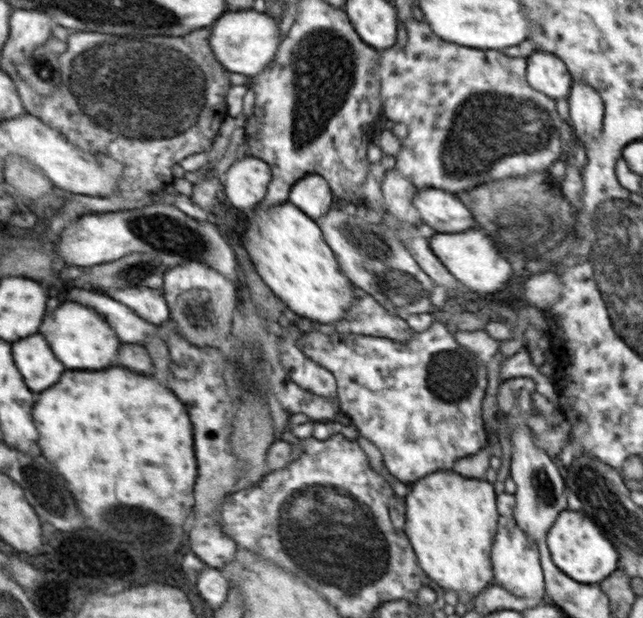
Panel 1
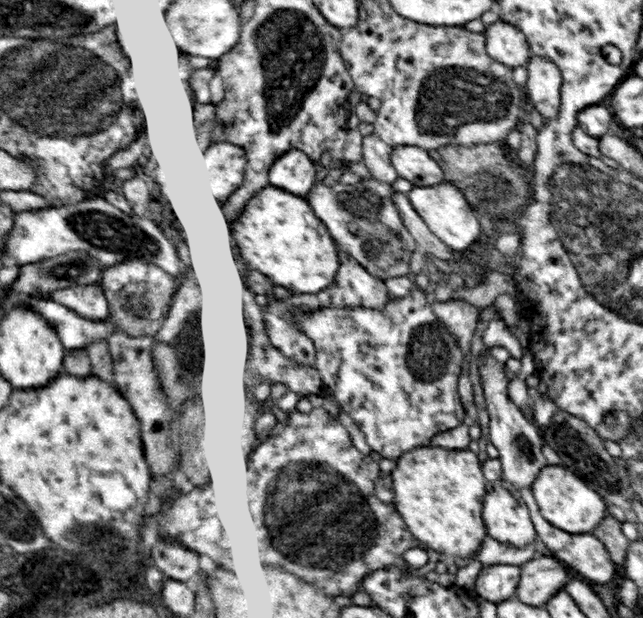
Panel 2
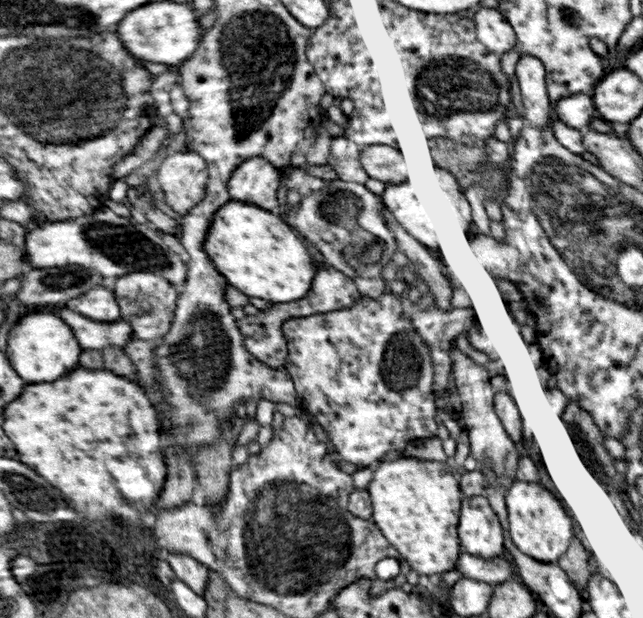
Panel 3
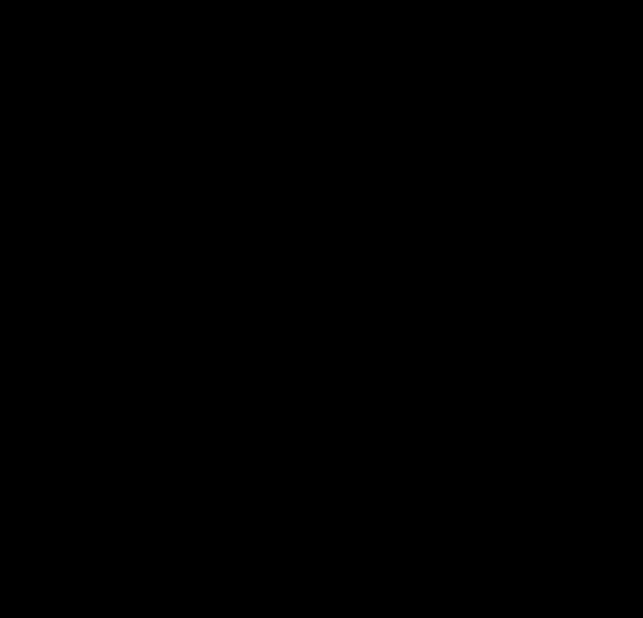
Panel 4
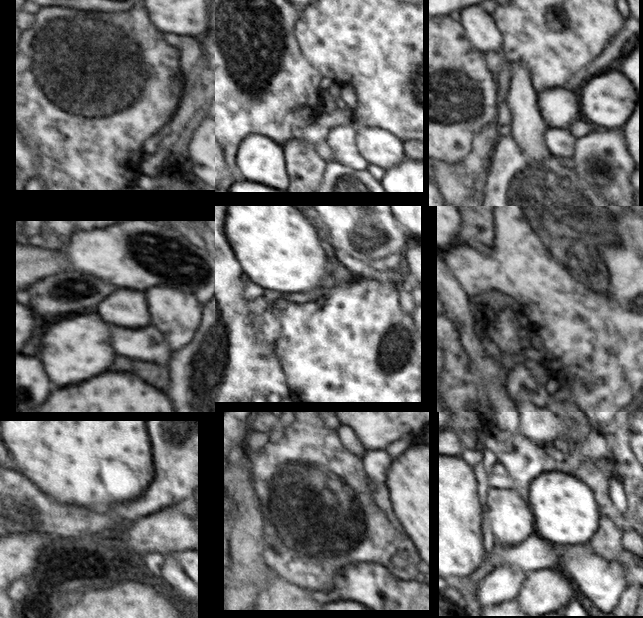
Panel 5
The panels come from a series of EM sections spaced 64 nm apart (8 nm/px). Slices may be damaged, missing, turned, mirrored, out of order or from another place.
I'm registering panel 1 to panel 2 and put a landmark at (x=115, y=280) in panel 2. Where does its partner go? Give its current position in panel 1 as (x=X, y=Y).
(x=177, y=285)

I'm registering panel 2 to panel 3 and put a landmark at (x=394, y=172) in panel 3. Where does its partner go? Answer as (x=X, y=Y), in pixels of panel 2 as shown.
(x=420, y=173)

